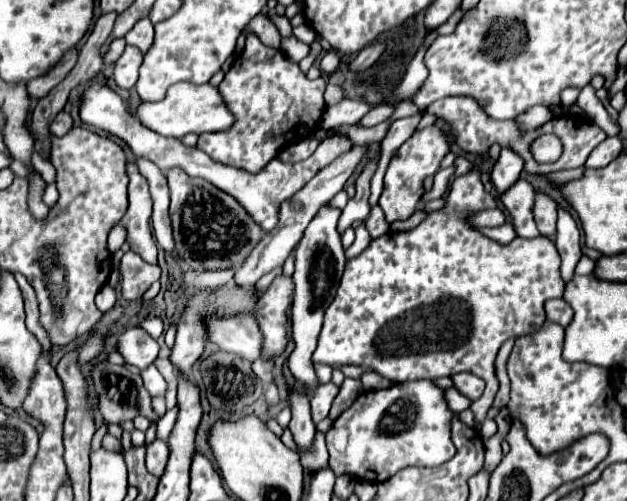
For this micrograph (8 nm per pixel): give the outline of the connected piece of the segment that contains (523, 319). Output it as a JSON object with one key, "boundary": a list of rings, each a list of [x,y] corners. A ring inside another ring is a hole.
{"boundary":[[[472,164],[472,170],[456,176],[450,184],[450,194],[446,194],[446,208],[432,212],[426,222],[420,222],[420,226],[408,232],[388,232],[346,262],[340,290],[324,314],[324,328],[318,338],[318,348],[312,354],[316,364],[328,364],[332,368],[356,364],[392,382],[414,378],[436,380],[458,372],[472,372],[486,383],[482,396],[470,406],[477,430],[486,419],[500,386],[494,372],[500,346],[508,338],[538,332],[546,322],[544,302],[560,298],[564,290],[558,270],[560,256],[554,242],[538,236],[534,240],[514,238],[510,244],[498,244],[464,222],[466,214],[496,206],[496,200],[484,192],[480,170],[480,164]]]}

